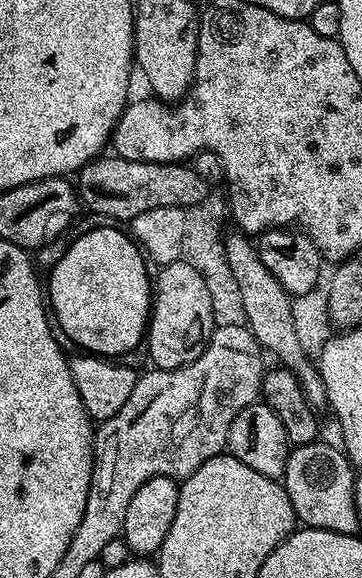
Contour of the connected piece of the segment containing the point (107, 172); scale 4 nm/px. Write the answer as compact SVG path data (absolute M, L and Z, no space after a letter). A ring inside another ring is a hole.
M104 153L92 159L78 172L78 198L85 208L89 207L96 215L105 215L105 220L130 221L138 217L138 213L146 213L150 209L166 209L167 207L190 208L198 205L210 194L210 184L202 181L198 173L187 162L148 163L145 160L126 160L112 153Z

